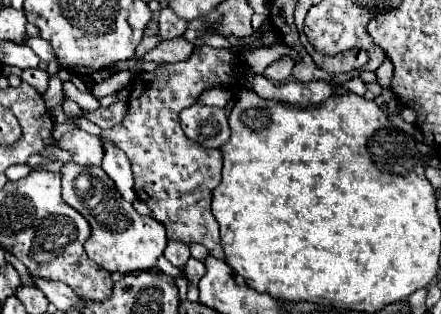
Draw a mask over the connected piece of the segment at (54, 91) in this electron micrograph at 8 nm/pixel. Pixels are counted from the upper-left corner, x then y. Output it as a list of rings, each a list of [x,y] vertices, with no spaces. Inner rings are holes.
[[[59,77],[49,79],[49,87],[43,93],[43,99],[45,99],[45,105],[49,109],[53,109],[55,105],[59,105],[63,101],[63,89],[61,89],[61,79]]]

